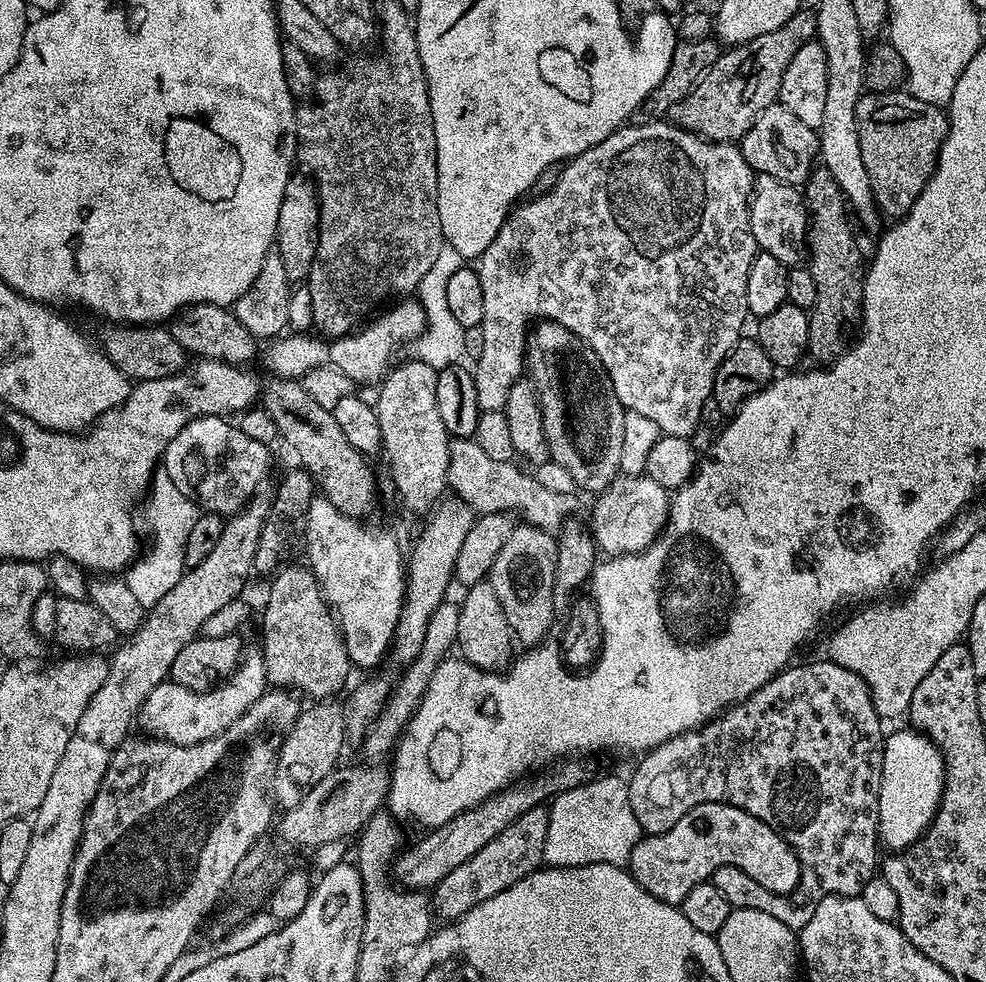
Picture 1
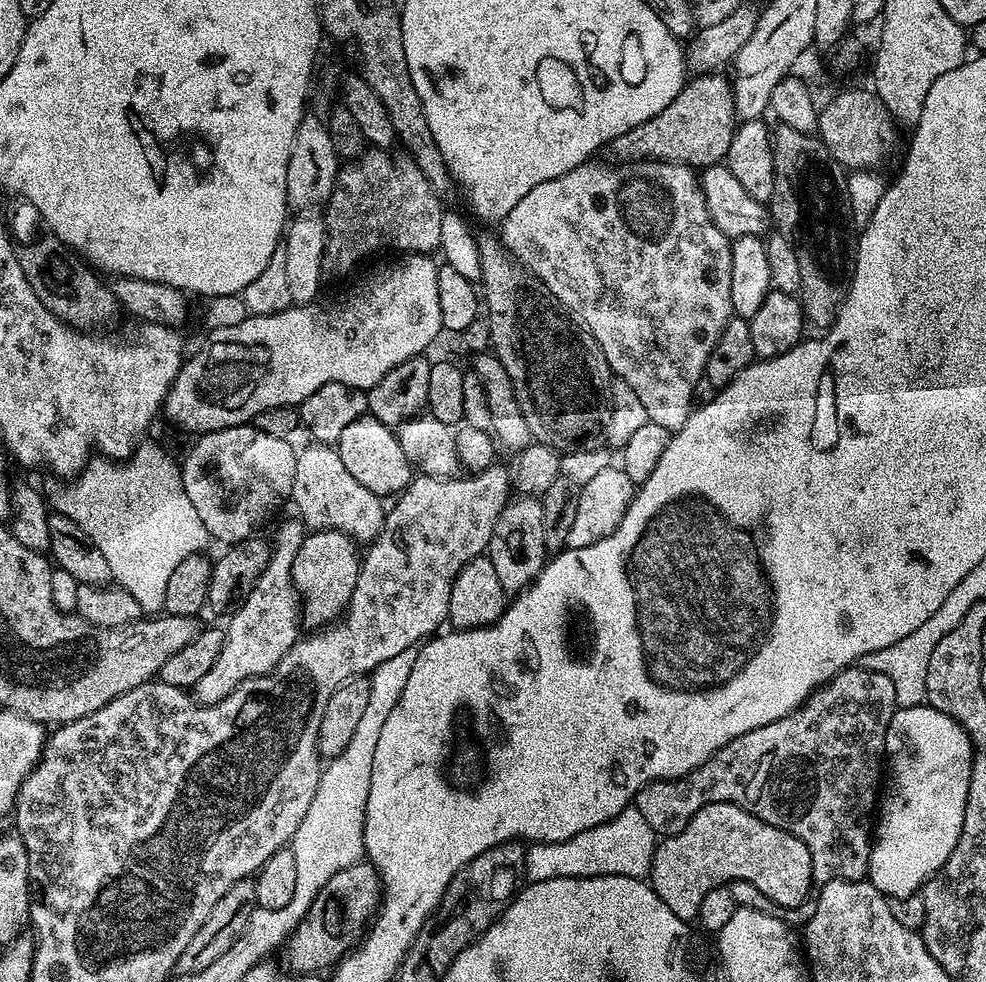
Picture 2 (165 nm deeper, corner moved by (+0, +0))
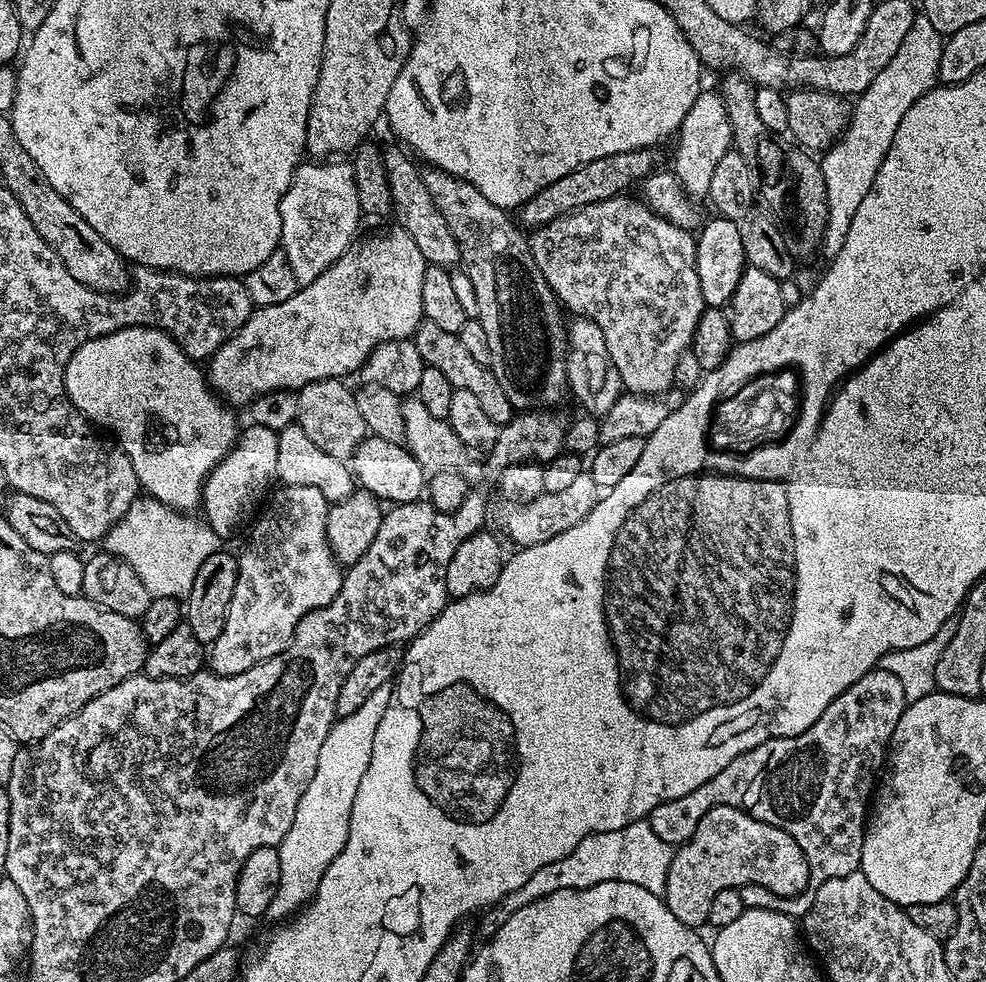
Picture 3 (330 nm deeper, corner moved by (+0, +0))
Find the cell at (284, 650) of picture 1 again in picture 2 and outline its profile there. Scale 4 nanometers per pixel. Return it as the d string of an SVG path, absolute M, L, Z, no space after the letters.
M322 528L307 533L294 558L292 585L302 601L302 624L308 630L323 630L339 621L348 608L358 582L362 552L357 541L333 528Z

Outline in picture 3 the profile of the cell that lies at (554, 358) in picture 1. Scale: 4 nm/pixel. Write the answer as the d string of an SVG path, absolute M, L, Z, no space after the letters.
M429 167L424 172L426 190L430 190L430 198L434 198L434 206L442 210L442 218L446 218L446 226L450 226L450 234L458 242L460 264L463 272L470 278L470 286L474 286L476 295L475 315L480 321L482 330L486 330L486 339L490 342L490 358L488 364L494 378L498 378L498 386L510 398L516 410L546 410L559 402L564 395L569 395L570 369L566 359L566 320L560 317L562 305L556 299L553 285L546 282L542 270L534 262L534 254L528 245L528 236L511 220L509 213L503 208L494 206L490 198L482 195L474 185L442 172L439 168Z

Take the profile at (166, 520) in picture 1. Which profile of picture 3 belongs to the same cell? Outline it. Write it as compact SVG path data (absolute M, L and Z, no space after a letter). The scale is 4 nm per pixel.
M137 498L126 510L126 514L104 535L102 541L103 551L122 558L134 569L134 574L142 578L142 586L146 586L148 593L153 596L187 597L190 586L194 586L194 574L198 574L198 566L210 558L210 554L221 551L222 540L216 535L215 530L208 527L203 519L195 515L178 512L162 502L151 498Z

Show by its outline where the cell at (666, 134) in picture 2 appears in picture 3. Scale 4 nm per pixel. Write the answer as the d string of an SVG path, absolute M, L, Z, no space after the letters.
M639 148L622 154L612 154L609 157L594 159L584 163L578 170L558 178L532 199L528 199L518 210L519 223L530 230L540 228L550 223L554 218L564 216L568 212L575 212L577 208L585 208L586 205L598 201L606 201L629 191L631 184L639 185L651 172L657 171L656 148Z

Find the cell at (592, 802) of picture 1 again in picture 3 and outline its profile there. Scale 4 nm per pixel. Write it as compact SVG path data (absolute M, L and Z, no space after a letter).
M647 819L622 826L622 830L590 834L582 838L582 842L578 842L578 846L574 846L566 858L534 870L534 874L526 878L523 886L518 886L518 890L510 890L510 894L506 894L506 898L502 898L499 904L487 909L479 917L479 939L485 941L498 934L498 926L502 926L502 922L514 910L522 910L522 906L558 890L589 888L598 886L598 882L634 882L634 886L642 886L645 890L650 890L650 894L663 897L673 851L673 845L662 842L662 838L650 830Z

